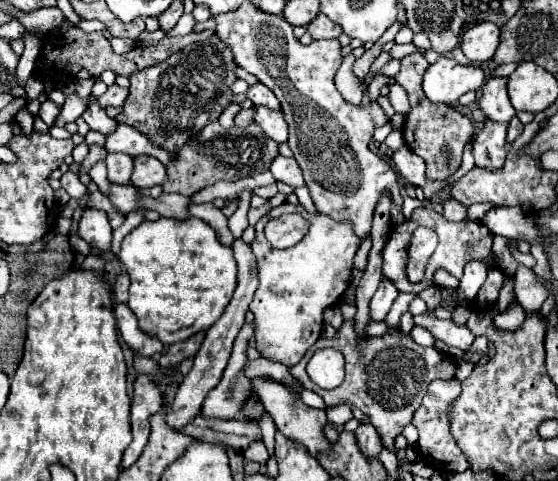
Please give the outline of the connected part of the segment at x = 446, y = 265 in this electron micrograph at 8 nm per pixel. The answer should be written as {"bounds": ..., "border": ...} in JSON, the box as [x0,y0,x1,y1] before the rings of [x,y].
{"bounds":[404,206,492,288],"border":[[[420,206],[420,208],[416,208],[416,210],[410,214],[408,222],[404,222],[404,228],[410,228],[412,232],[414,232],[418,226],[432,228],[432,230],[438,234],[438,248],[436,248],[436,252],[432,254],[432,258],[430,258],[430,262],[428,262],[428,266],[426,266],[426,276],[424,276],[424,280],[420,282],[422,288],[428,288],[428,286],[434,284],[434,272],[436,272],[438,268],[446,270],[448,274],[452,274],[452,276],[456,276],[456,278],[462,278],[462,270],[464,270],[464,266],[466,266],[466,260],[482,260],[482,258],[486,258],[486,256],[492,252],[492,246],[490,246],[490,242],[488,242],[488,230],[486,230],[480,222],[468,222],[468,220],[464,220],[464,222],[450,222],[450,220],[446,220],[444,216],[440,216],[438,212],[434,212],[432,208]]]}

